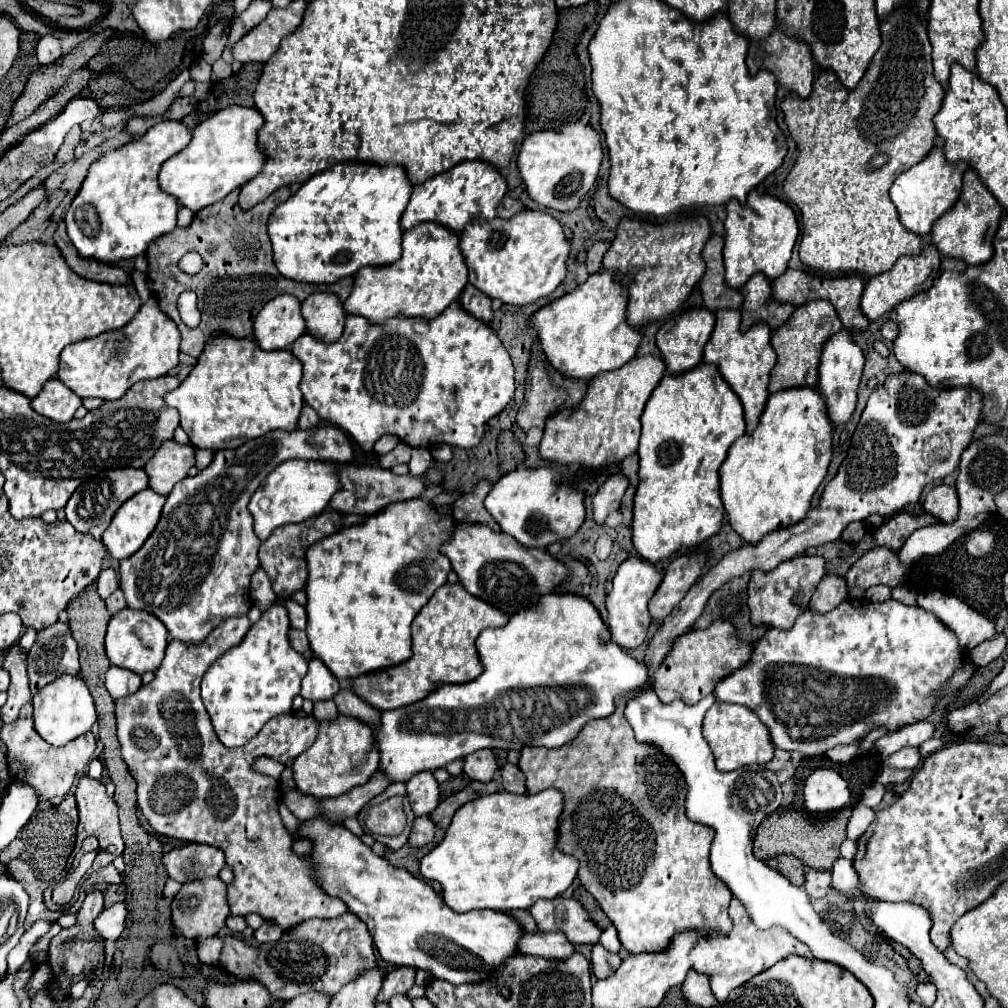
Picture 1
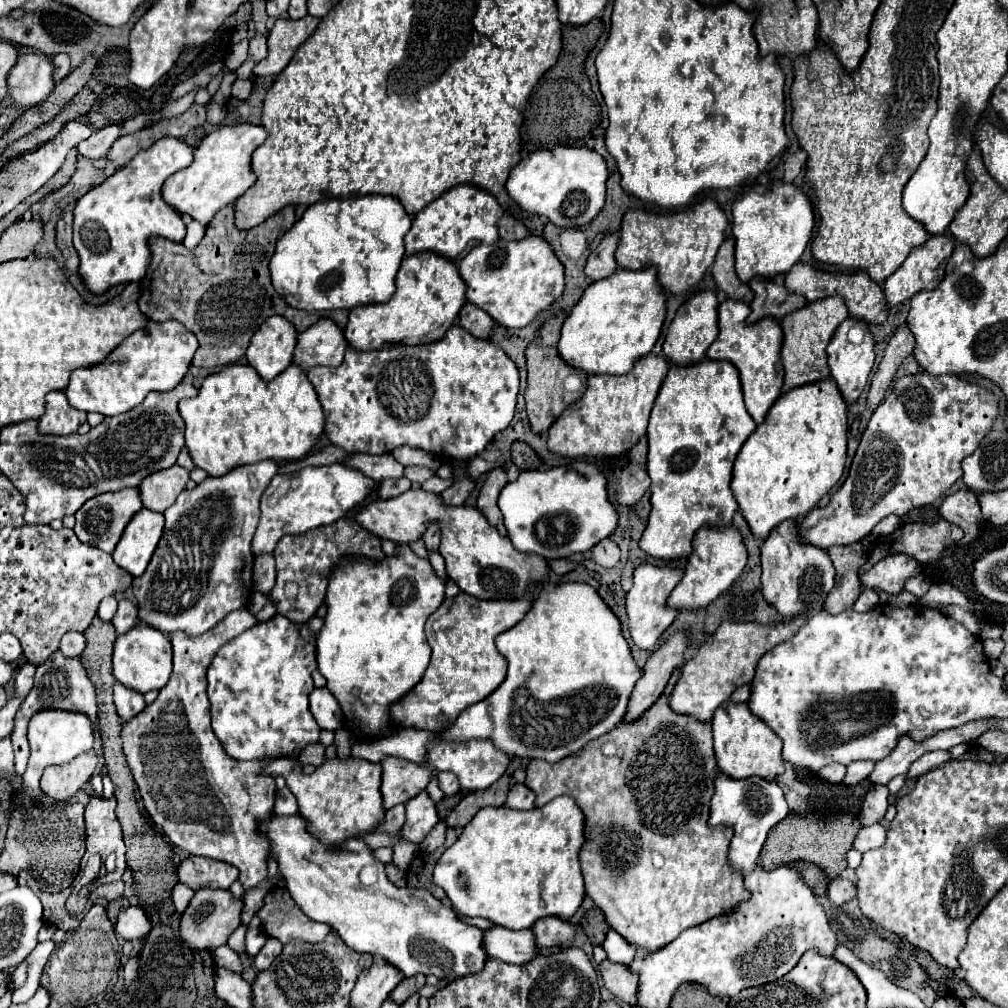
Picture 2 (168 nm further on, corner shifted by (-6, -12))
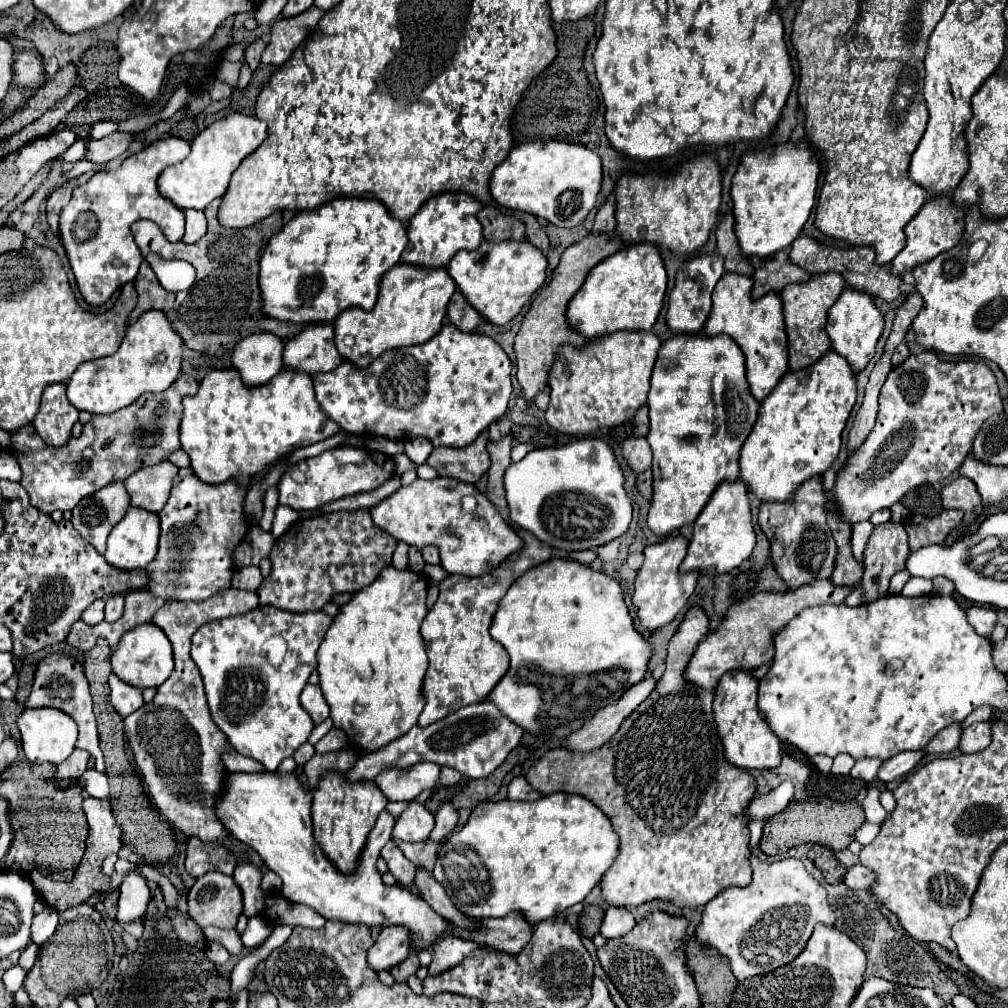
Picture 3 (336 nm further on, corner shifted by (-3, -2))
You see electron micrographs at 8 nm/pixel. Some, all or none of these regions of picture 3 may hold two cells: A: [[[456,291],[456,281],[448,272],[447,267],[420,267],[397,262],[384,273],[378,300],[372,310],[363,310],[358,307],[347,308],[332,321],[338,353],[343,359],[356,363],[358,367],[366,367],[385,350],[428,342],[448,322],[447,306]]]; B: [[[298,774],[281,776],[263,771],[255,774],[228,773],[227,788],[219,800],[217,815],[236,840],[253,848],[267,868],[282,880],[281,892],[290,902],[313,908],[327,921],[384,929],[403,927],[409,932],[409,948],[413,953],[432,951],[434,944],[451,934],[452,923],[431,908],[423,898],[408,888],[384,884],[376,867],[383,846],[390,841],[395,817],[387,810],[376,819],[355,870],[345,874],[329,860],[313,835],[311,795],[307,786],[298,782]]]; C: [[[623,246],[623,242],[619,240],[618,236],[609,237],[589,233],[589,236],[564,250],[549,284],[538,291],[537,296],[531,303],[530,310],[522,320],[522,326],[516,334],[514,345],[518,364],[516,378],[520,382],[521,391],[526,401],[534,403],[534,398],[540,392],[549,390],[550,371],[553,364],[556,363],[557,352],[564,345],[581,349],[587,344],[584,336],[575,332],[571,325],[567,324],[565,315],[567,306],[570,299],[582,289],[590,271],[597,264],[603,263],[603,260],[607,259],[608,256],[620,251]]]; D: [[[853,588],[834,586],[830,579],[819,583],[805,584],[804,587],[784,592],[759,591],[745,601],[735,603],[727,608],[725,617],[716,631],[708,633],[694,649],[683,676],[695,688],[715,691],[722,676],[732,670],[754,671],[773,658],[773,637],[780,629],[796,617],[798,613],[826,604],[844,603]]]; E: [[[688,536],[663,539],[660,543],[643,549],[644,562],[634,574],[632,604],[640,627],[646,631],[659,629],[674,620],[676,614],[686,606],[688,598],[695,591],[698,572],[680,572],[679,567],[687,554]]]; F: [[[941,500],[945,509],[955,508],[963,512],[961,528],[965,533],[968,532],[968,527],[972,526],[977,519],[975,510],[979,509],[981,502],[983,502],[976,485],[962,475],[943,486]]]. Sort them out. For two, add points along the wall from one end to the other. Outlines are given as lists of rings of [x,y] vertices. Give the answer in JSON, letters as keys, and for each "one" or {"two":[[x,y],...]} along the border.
{"A":"one","B":"one","C":"one","D":"one","E":"one","F":"one"}

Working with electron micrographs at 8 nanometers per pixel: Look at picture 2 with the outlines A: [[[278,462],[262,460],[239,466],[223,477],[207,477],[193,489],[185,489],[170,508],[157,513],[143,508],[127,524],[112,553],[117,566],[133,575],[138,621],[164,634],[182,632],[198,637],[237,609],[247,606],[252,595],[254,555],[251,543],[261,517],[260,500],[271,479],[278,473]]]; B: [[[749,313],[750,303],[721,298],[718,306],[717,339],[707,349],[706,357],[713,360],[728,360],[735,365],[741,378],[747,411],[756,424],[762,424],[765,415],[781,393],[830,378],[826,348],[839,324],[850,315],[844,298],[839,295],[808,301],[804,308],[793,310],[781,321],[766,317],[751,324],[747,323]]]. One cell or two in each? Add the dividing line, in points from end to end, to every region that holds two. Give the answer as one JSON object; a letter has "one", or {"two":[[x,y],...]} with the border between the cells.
{"A":{"two":[[164,513],[163,528],[160,538],[156,543],[156,548],[143,573],[134,577]]},"B":{"two":[[780,321],[783,335],[779,354],[783,366],[782,392]]}}

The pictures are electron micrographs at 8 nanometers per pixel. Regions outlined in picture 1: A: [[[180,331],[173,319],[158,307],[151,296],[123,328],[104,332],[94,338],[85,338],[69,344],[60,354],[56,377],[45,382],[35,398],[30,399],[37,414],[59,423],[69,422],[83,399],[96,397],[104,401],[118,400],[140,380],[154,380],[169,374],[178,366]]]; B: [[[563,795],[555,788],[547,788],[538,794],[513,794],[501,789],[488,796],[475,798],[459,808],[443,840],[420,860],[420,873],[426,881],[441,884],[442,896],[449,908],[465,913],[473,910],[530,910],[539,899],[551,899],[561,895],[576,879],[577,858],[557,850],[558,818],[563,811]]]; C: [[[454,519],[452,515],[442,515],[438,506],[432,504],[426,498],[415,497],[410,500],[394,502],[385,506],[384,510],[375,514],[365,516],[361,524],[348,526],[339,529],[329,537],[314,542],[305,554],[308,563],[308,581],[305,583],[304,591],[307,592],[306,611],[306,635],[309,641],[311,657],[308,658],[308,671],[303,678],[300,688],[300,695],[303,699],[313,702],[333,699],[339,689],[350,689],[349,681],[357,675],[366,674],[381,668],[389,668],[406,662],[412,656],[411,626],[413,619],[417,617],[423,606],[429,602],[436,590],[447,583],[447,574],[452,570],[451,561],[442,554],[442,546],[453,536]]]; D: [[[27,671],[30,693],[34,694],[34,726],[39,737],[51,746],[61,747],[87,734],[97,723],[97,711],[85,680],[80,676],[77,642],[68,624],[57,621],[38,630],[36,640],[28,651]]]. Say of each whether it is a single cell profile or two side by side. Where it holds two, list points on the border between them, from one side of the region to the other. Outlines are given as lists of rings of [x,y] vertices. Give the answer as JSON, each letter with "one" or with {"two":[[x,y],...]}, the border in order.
{"A":{"two":[[55,377],[69,388],[82,399]]},"B":"one","C":{"two":[[311,656],[316,656],[322,661],[336,679],[340,688]]},"D":{"two":[[78,674],[62,673],[34,695]]}}

